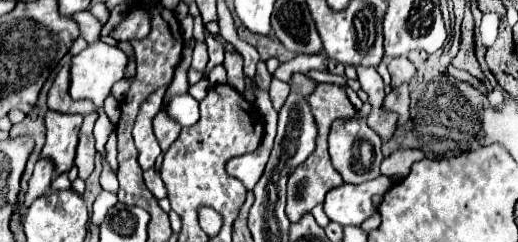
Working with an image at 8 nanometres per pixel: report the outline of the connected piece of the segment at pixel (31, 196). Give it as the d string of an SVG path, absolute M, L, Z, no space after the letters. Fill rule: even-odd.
M37 161L33 175L29 179L29 189L25 193L25 203L19 209L19 217L23 219L27 207L37 199L43 197L47 193L51 193L51 179L53 179L53 165L49 165L49 161Z

